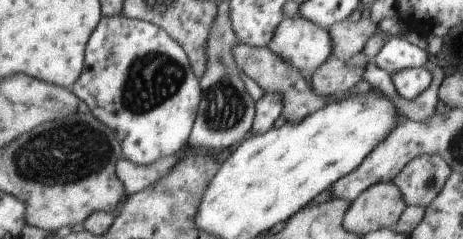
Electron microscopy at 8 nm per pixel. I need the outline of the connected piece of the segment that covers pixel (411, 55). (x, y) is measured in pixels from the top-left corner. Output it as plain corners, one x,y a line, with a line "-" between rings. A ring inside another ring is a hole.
400,36
387,37
373,61
391,75
399,70
423,67
430,59
425,50
407,41
405,36

